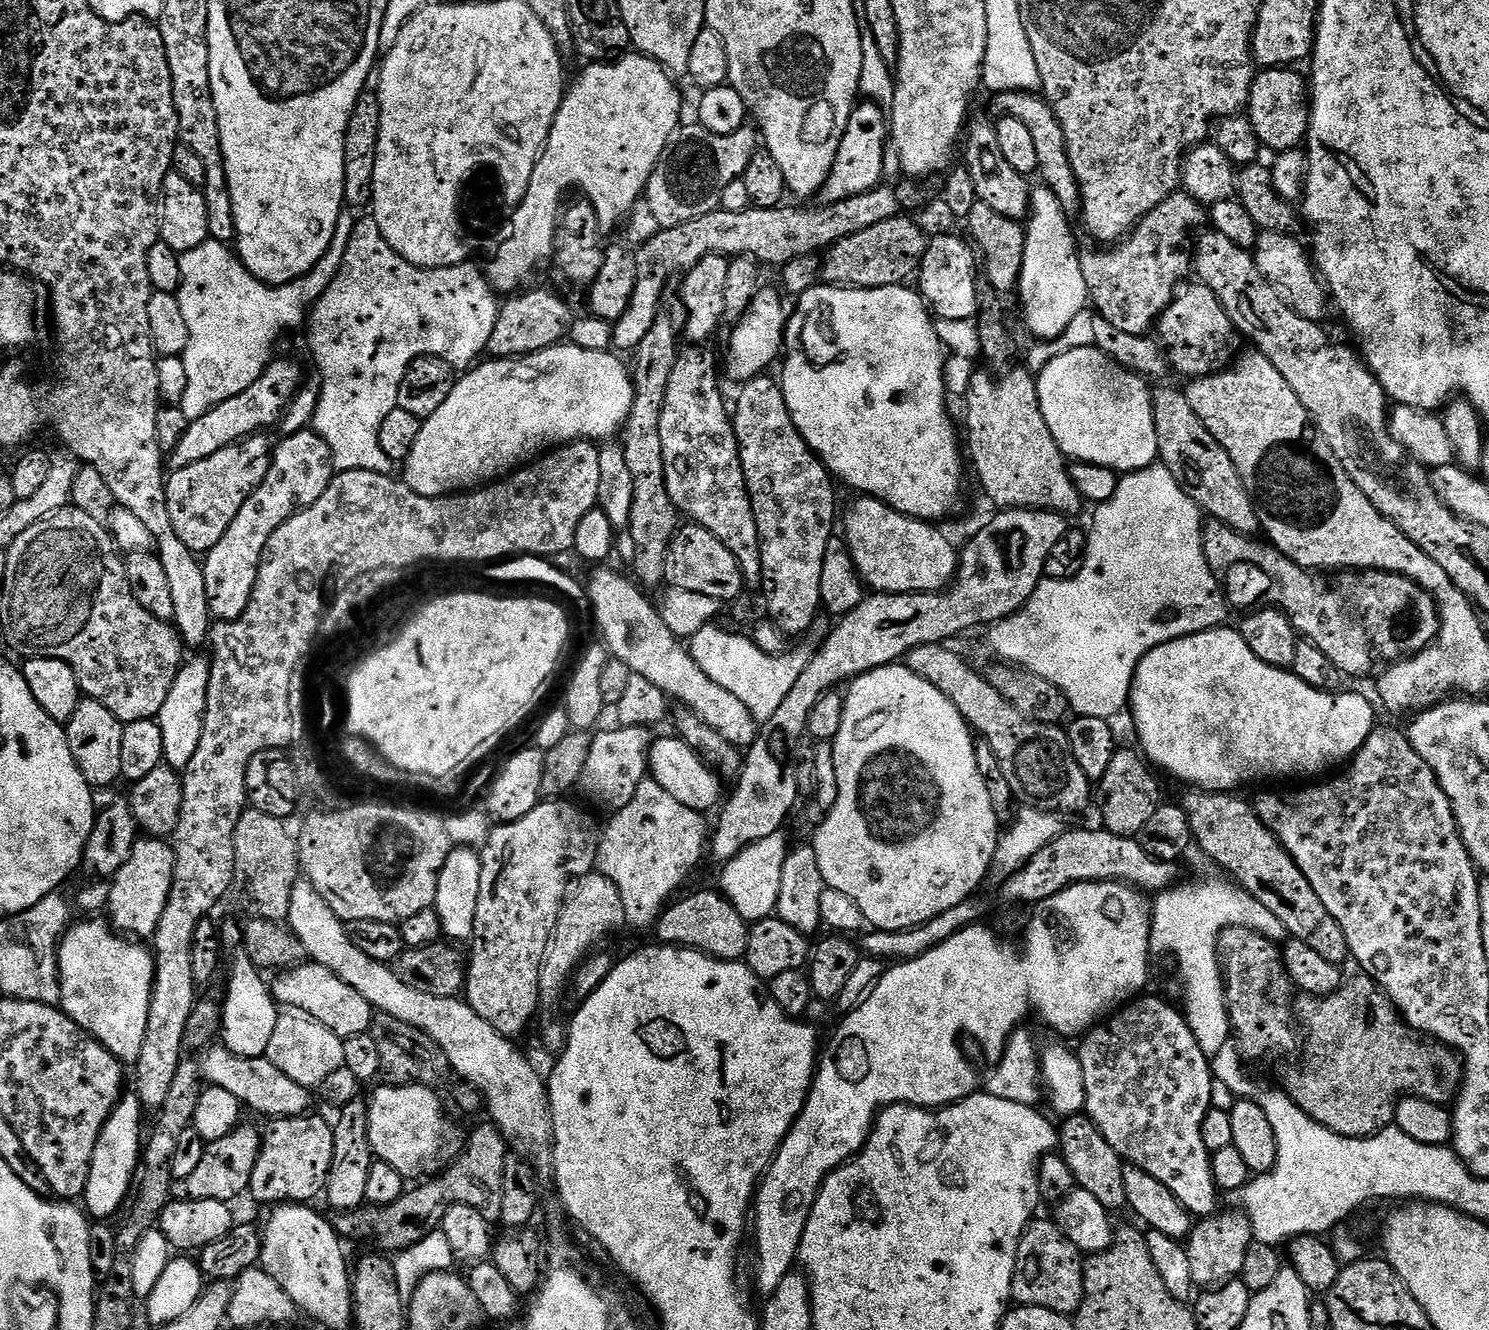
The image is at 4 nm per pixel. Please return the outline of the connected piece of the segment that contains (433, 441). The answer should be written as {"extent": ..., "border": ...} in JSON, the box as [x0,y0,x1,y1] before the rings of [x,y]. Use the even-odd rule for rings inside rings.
{"extent":[402,342,636,496],"border":[[[561,342],[552,348],[535,352],[529,356],[488,358],[475,366],[469,367],[450,390],[450,398],[446,398],[446,402],[442,402],[442,406],[438,406],[438,410],[434,410],[434,414],[421,423],[418,442],[414,442],[414,450],[410,450],[408,459],[403,461],[402,464],[404,483],[423,496],[450,496],[465,490],[475,490],[489,482],[495,482],[515,472],[518,466],[529,463],[533,458],[539,457],[553,448],[558,448],[561,444],[570,444],[577,440],[601,442],[600,440],[610,439],[616,431],[619,430],[620,432],[627,425],[628,415],[632,409],[634,394],[636,393],[634,380],[629,369],[628,372],[624,369],[624,364],[619,360],[619,358],[621,359],[619,355],[616,355],[617,357],[612,355],[611,351],[582,350],[578,345],[571,342]]]}

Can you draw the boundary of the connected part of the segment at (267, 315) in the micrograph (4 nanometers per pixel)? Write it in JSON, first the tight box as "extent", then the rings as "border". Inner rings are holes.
{"extent":[178,210,354,421],"border":[[[345,210],[341,212],[336,229],[334,230],[334,238],[330,242],[330,246],[326,250],[326,254],[322,254],[322,258],[318,258],[318,262],[313,266],[305,276],[299,276],[296,280],[291,280],[285,284],[263,284],[254,274],[250,274],[248,267],[240,261],[239,255],[229,245],[220,243],[219,240],[207,239],[202,246],[198,246],[194,250],[183,253],[180,256],[180,305],[182,306],[182,318],[186,318],[186,330],[188,331],[188,344],[185,346],[182,359],[184,362],[184,377],[186,378],[186,390],[182,394],[182,398],[178,402],[179,408],[185,412],[186,418],[190,421],[202,418],[202,414],[206,414],[214,406],[218,406],[222,402],[226,402],[226,398],[234,398],[234,394],[242,394],[242,390],[246,390],[260,377],[264,372],[264,367],[272,363],[274,353],[272,347],[276,344],[276,339],[283,332],[288,332],[291,328],[296,328],[305,323],[306,317],[309,315],[310,309],[326,289],[330,286],[330,282],[338,274],[338,270],[342,266],[342,258],[346,254],[346,246],[352,237],[352,229],[354,227],[354,216],[351,211]]]}

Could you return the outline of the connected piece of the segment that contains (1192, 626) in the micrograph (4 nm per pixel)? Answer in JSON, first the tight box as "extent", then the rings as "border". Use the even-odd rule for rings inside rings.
{"extent":[987,462,1230,721],"border":[[[1157,462],[1148,468],[1137,472],[1129,472],[1119,477],[1114,494],[1095,509],[1096,517],[1092,520],[1092,529],[1088,532],[1088,553],[1084,556],[1084,565],[1075,574],[1069,575],[1066,580],[1043,579],[1034,590],[1024,607],[1006,620],[999,620],[987,629],[988,648],[997,656],[997,661],[1007,662],[1009,665],[1022,668],[1025,672],[1033,672],[1058,686],[1064,695],[1070,698],[1070,708],[1076,716],[1089,716],[1111,721],[1120,711],[1125,711],[1130,700],[1132,680],[1136,677],[1136,668],[1140,665],[1143,653],[1154,650],[1171,640],[1183,636],[1192,636],[1196,632],[1205,632],[1211,628],[1221,627],[1230,613],[1230,605],[1222,591],[1222,585],[1208,565],[1204,553],[1204,533],[1202,531],[1202,509],[1186,491],[1185,485],[1176,479],[1169,468]]]}

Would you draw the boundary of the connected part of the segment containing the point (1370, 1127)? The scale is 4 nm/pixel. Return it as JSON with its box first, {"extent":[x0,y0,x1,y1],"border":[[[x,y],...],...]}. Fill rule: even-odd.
{"extent":[1283,974,1462,1138],"border":[[[1360,974],[1357,980],[1341,983],[1338,990],[1334,990],[1329,996],[1319,998],[1305,999],[1305,1004],[1300,1008],[1300,1016],[1304,1019],[1304,1028],[1308,1031],[1308,1072],[1288,1072],[1284,1076],[1283,1091],[1287,1092],[1288,1097],[1300,1107],[1300,1109],[1311,1118],[1314,1122],[1318,1122],[1322,1126],[1326,1126],[1334,1134],[1339,1136],[1349,1136],[1350,1138],[1358,1138],[1359,1136],[1372,1136],[1376,1132],[1380,1132],[1383,1128],[1389,1127],[1396,1119],[1396,1104],[1401,1098],[1406,1096],[1417,1096],[1418,1098],[1426,1098],[1430,1102],[1441,1106],[1448,1106],[1455,1101],[1456,1094],[1460,1090],[1462,1083],[1462,1060],[1453,1049],[1447,1044],[1439,1042],[1429,1043],[1428,1048],[1428,1064],[1416,1064],[1416,1044],[1413,1033],[1407,1024],[1404,1023],[1401,1015],[1389,1000],[1384,989],[1367,974]]]}

